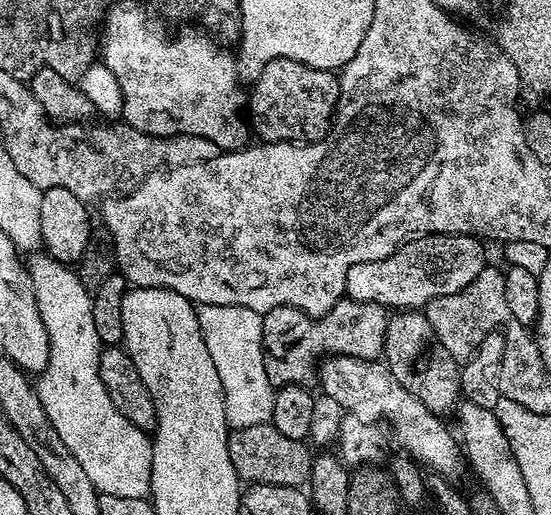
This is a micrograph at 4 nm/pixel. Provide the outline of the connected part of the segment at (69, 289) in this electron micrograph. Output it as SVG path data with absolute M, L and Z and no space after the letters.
M44 252L33 258L36 259L29 261L26 269L50 344L48 366L34 382L38 400L42 400L54 432L70 448L74 460L82 464L100 494L148 498L152 488L153 439L114 408L102 384L102 335L94 328L97 311L93 307L93 295L89 287L82 285L75 269L49 258Z

